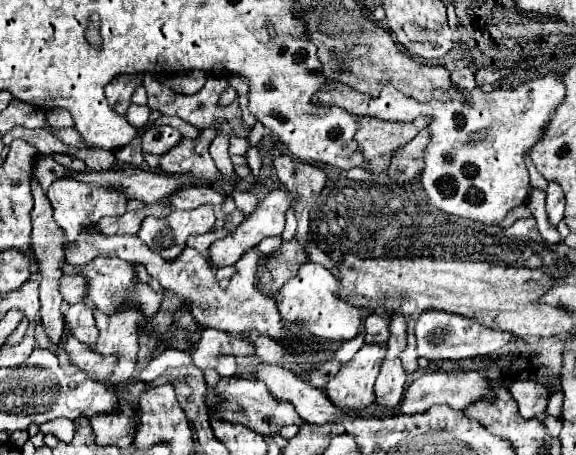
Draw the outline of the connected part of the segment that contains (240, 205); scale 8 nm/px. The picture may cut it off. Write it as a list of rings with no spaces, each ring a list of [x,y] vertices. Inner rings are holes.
[[[233,190],[231,196],[233,196],[235,204],[237,204],[237,210],[243,212],[245,216],[253,214],[255,208],[257,208],[257,204],[259,204],[259,198],[257,198],[257,196],[249,196],[247,192],[235,192],[235,190]]]

